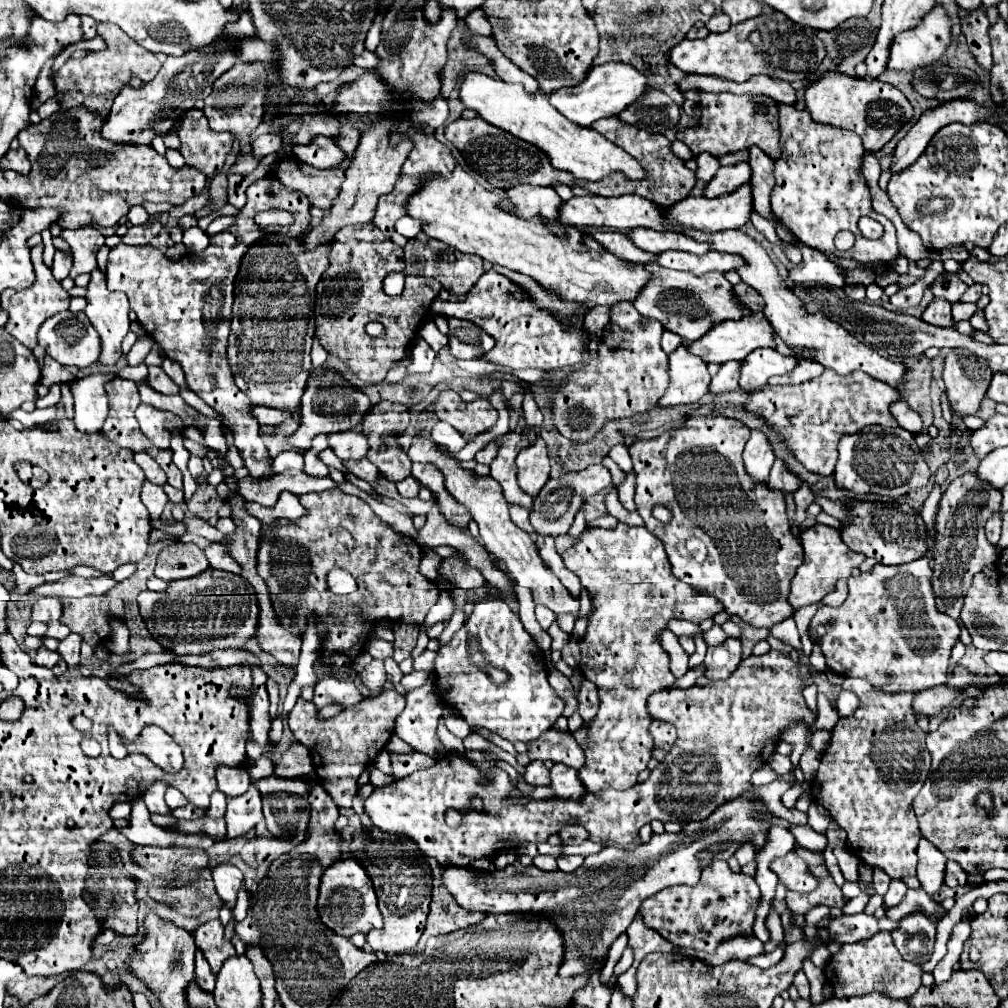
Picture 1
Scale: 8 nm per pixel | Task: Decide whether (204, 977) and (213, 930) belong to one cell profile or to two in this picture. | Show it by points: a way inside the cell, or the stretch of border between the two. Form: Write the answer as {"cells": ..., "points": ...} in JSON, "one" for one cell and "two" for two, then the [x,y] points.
{"cells":"two","points":[[197,950],[200,950],[201,954],[204,954],[205,962],[208,962],[208,965],[210,966],[212,973],[216,976]]}

